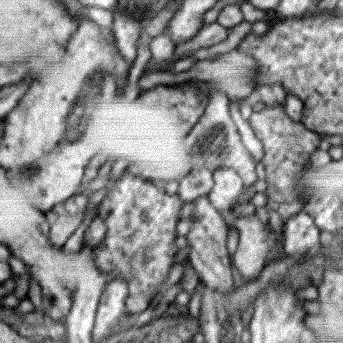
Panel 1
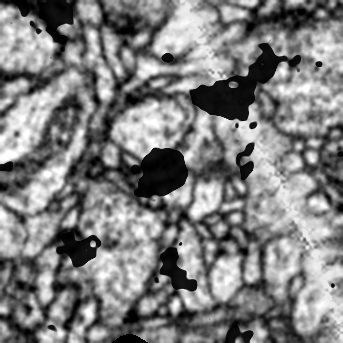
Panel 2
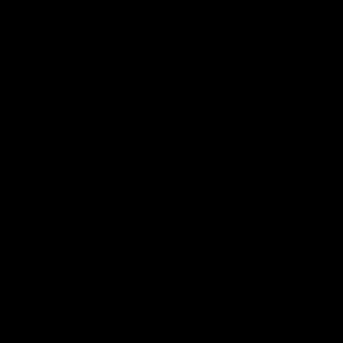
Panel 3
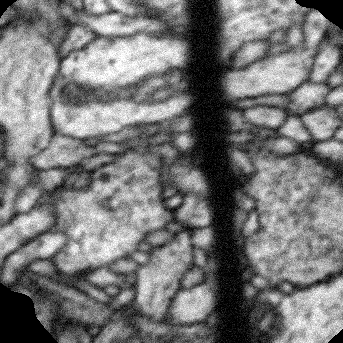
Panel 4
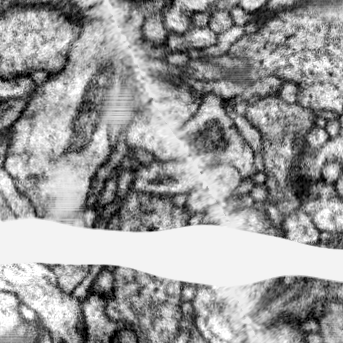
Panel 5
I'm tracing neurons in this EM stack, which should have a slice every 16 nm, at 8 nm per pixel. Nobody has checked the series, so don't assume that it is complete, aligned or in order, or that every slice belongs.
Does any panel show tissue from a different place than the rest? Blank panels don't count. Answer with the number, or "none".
none

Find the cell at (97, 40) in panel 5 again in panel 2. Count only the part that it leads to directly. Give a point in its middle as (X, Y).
(31, 150)

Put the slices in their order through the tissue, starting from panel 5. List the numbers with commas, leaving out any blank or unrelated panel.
5, 1, 4, 2

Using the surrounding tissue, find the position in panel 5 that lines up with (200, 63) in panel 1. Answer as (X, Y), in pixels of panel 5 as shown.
(192, 62)

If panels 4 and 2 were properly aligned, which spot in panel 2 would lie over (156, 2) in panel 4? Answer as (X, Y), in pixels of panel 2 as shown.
(6, 65)

